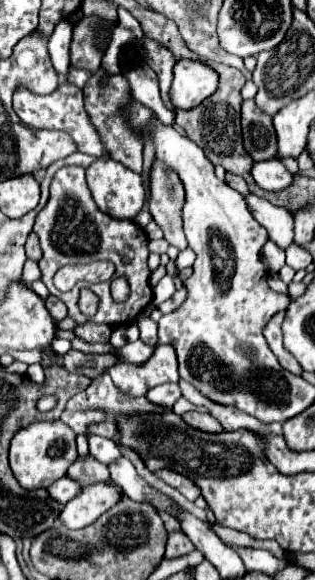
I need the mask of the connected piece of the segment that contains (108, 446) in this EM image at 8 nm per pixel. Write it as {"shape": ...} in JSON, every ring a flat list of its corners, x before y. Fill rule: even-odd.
{"shape":[[101,435,89,437,89,453,95,455,95,459,99,459,105,465,111,465,121,457,117,443,113,439,107,439,107,437,101,437]]}

